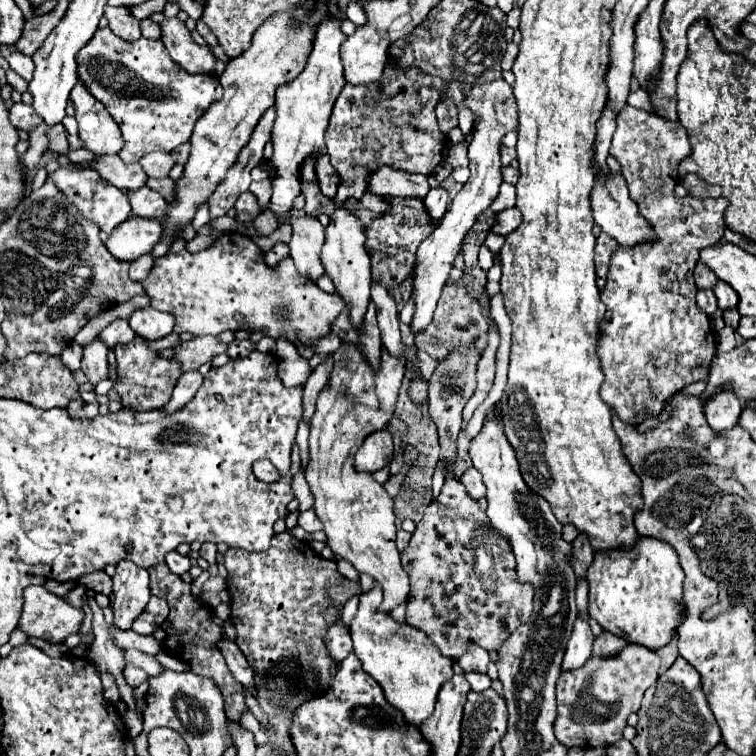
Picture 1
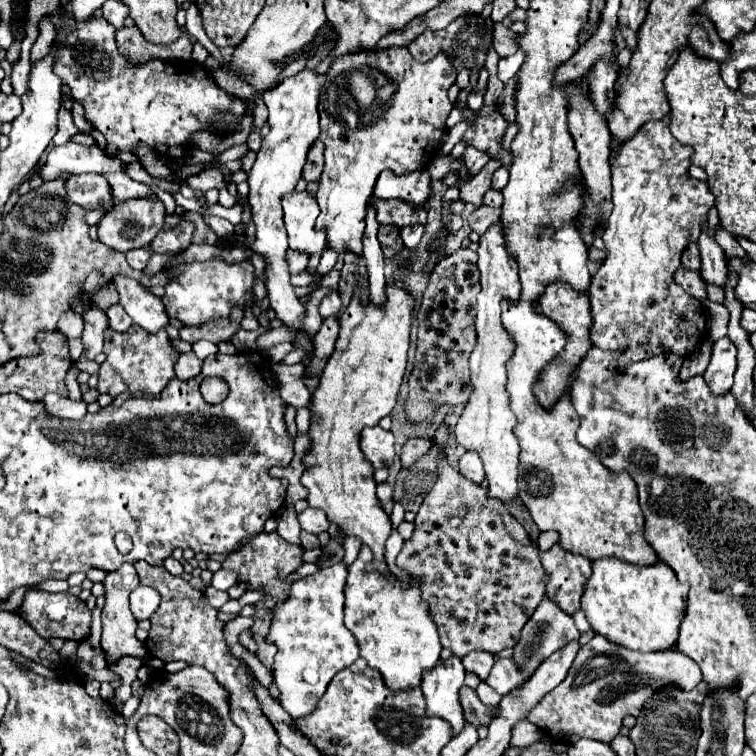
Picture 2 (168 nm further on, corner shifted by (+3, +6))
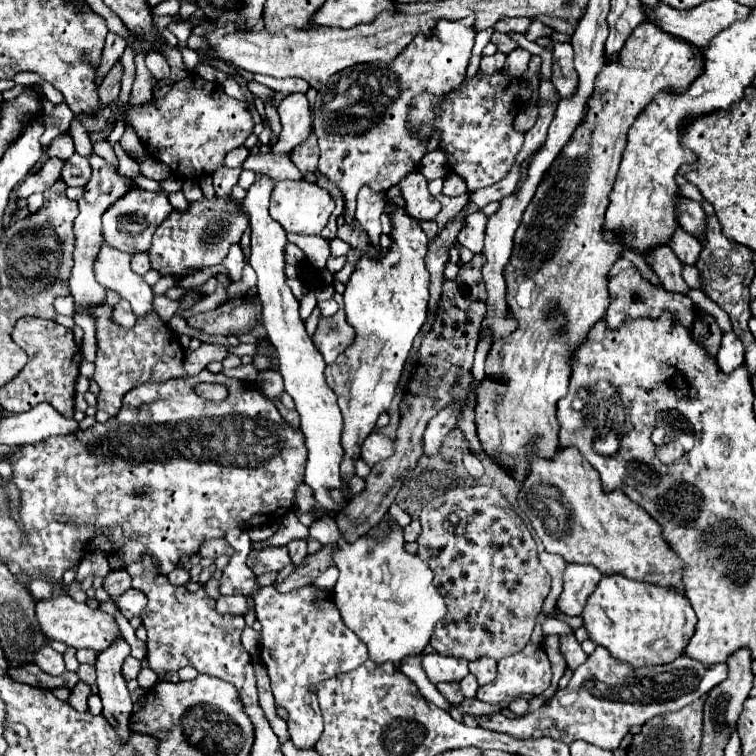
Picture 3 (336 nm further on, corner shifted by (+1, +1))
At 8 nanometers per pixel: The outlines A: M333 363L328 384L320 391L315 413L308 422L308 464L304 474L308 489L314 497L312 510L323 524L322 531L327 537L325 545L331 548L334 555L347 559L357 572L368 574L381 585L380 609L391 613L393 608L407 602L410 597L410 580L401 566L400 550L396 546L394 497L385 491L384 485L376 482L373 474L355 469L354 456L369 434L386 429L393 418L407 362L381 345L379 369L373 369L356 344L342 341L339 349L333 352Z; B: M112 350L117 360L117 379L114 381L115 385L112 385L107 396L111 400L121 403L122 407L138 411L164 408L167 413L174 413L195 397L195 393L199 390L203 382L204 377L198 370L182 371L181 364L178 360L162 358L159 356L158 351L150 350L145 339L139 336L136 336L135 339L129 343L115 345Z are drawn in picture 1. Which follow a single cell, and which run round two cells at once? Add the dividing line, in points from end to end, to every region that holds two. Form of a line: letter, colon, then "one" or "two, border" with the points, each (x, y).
A: one
B: two, border (183, 371), (172, 388), (170, 400), (164, 407)

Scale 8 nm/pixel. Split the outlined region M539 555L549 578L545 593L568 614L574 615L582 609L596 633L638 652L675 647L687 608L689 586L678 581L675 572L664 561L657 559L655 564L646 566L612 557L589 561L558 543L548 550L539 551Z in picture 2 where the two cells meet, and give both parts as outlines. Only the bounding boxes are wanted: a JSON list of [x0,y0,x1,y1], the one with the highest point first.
[[539,543,592,614],[581,557,689,652]]

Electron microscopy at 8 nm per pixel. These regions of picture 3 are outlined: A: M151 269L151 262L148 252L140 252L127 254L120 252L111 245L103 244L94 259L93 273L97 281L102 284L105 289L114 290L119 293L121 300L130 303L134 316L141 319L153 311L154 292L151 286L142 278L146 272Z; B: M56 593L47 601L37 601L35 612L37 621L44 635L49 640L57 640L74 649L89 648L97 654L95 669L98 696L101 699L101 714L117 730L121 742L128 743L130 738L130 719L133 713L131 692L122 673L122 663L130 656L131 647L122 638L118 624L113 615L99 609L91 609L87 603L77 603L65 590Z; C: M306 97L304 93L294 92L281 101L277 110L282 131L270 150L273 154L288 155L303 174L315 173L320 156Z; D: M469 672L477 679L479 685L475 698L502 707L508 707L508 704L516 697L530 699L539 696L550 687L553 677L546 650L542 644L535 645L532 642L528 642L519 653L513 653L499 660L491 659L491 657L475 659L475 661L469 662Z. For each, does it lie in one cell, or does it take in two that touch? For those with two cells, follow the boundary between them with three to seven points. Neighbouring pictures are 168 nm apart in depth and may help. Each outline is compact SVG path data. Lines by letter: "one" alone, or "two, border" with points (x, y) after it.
A: two, border (131, 254), (130, 267), (141, 276)
B: two, border (121, 638), (109, 646), (97, 654)
C: two, border (313, 132), (299, 143), (289, 153), (289, 156)
D: two, border (497, 660), (495, 676), (479, 686)

